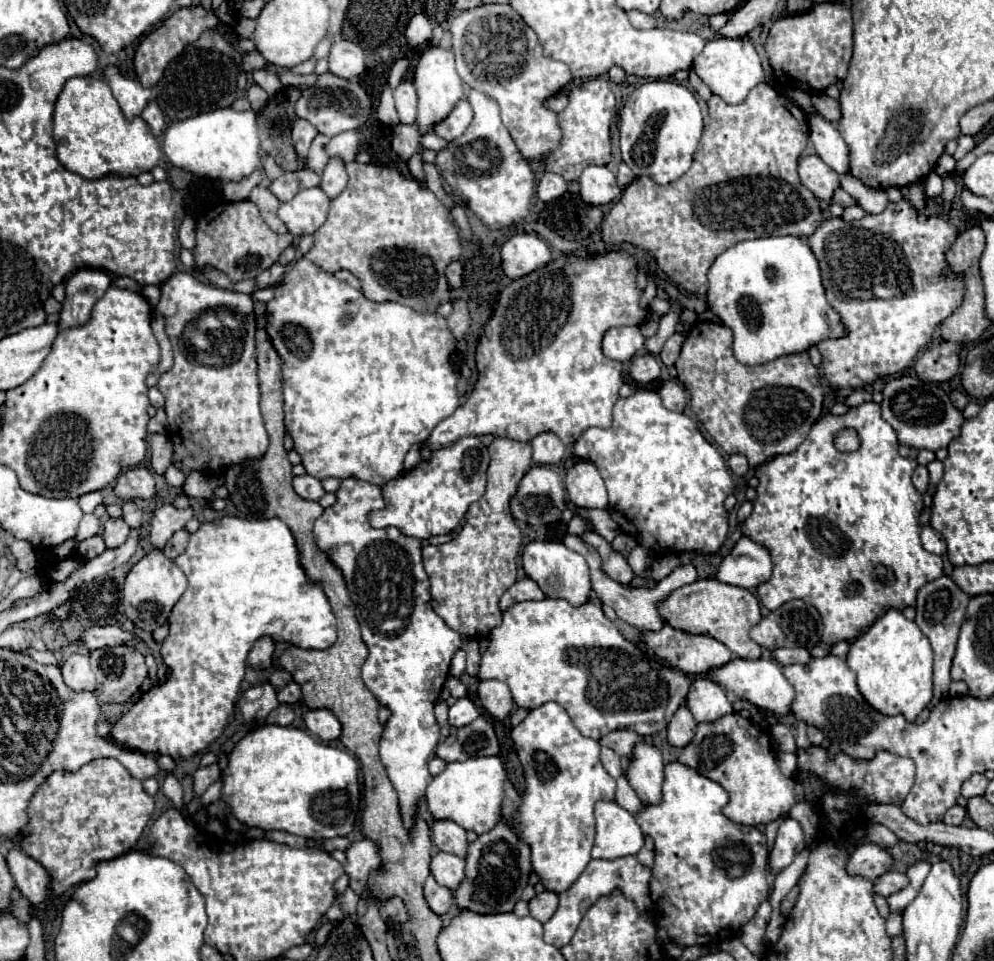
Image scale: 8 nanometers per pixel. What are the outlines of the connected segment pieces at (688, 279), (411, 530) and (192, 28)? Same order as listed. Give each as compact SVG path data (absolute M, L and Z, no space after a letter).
M759 83L739 105L729 105L721 97L713 95L709 99L709 117L711 121L703 129L695 163L685 177L669 185L657 185L649 177L637 177L625 187L621 199L611 207L601 225L603 239L607 243L631 243L645 249L655 257L665 275L669 275L687 293L695 293L699 297L705 297L707 293L709 267L735 243L775 235L809 237L823 223L819 199L803 187L797 177L797 159L805 149L809 125L807 115L793 101L779 95L771 85Z
M463 437L449 447L435 449L427 461L419 461L411 471L403 471L383 485L385 509L369 513L369 525L375 529L397 527L403 535L421 541L433 535L447 535L457 527L469 505L485 493L487 467L489 453L477 437Z
M185 7L185 9L177 9L173 15L169 15L157 29L153 29L137 47L135 57L133 57L133 65L135 65L135 73L141 81L141 85L145 87L153 87L157 83L157 79L161 77L161 73L165 71L165 67L169 65L171 59L175 59L187 45L191 45L193 41L197 41L197 37L205 31L205 29L217 29L219 19L209 13L203 7Z

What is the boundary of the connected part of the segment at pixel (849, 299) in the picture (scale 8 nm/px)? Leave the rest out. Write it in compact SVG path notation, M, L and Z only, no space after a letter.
M901 199L899 203L889 203L889 207L879 213L879 215L865 215L863 219L859 221L851 221L851 223L845 223L843 219L839 217L831 217L827 219L811 237L809 237L809 247L813 249L813 255L817 257L819 265L821 265L821 279L823 279L823 285L825 285L825 295L829 297L829 305L837 311L837 315L841 317L841 325L845 327L845 335L843 337L837 337L837 339L825 339L825 341L819 341L817 343L817 349L821 351L823 355L823 371L825 371L825 377L827 381L833 385L833 387L863 387L867 383L873 383L877 377L885 377L885 375L895 375L899 371L903 371L911 361L913 357L929 345L931 341L931 335L935 331L935 327L945 319L949 317L961 303L963 299L963 279L959 275L953 275L949 269L947 269L947 263L945 263L945 253L947 249L953 245L953 241L957 239L957 227L949 223L949 219L941 219L941 217L929 217L925 223L921 223L917 219L917 211L907 203L907 199Z

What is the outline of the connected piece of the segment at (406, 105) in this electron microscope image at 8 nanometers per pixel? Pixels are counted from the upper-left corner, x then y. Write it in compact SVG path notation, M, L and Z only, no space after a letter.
M403 81L395 91L395 107L401 123L415 123L417 119L417 91L411 81Z

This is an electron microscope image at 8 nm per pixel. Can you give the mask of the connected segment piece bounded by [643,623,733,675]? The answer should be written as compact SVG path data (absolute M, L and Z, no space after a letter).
M667 623L657 633L645 631L643 637L645 637L645 643L655 651L655 655L669 661L673 667L677 667L679 671L687 675L707 675L713 669L719 669L721 665L727 665L729 661L733 661L733 653L721 641L713 637L705 637L705 635L691 635L685 631L677 631Z

